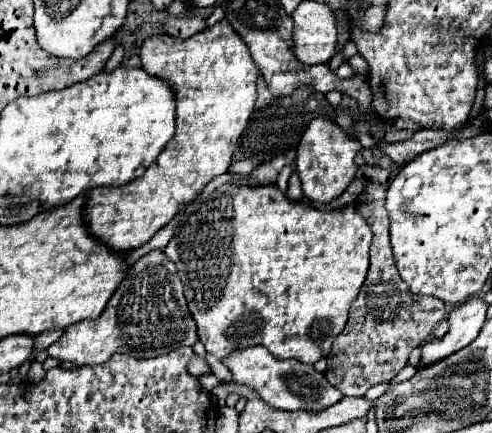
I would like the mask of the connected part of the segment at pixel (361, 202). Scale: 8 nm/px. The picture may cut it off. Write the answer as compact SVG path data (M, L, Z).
M367 182L365 190L355 200L355 208L373 232L371 266L359 296L351 304L347 326L333 342L325 370L331 386L339 388L345 396L365 396L371 386L395 378L407 364L409 352L427 342L435 326L447 314L445 304L439 302L439 298L413 296L407 290L407 284L401 280L389 244L389 214L385 210L385 192L387 186L379 182Z

